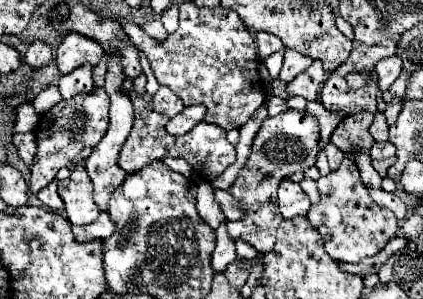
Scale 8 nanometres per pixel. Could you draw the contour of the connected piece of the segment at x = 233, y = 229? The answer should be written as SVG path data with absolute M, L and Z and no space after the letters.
M285 110L279 116L267 118L263 122L261 130L253 140L251 156L245 162L245 168L241 170L237 182L231 186L233 198L239 202L239 206L243 206L243 218L239 222L227 222L233 240L243 238L251 246L255 246L257 252L263 254L273 250L275 230L283 222L277 202L279 182L289 174L297 170L307 170L315 164L315 158L319 154L317 140L319 140L317 120L307 112Z

